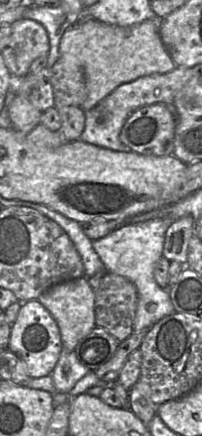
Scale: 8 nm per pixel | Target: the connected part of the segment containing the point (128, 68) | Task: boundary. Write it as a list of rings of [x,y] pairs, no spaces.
[[[85,18],[66,30],[60,41],[59,53],[73,55],[85,70],[87,95],[81,105],[84,111],[98,106],[123,83],[143,76],[165,74],[176,67],[162,43],[159,19],[122,27]]]

